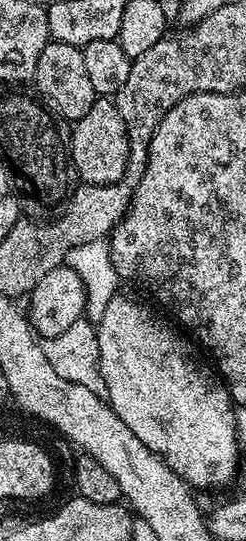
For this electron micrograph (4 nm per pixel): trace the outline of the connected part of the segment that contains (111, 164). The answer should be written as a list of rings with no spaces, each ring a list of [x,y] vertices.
[[[98,97],[91,108],[78,118],[69,132],[70,165],[84,185],[109,186],[122,178],[129,163],[129,137],[116,103],[108,97]]]

